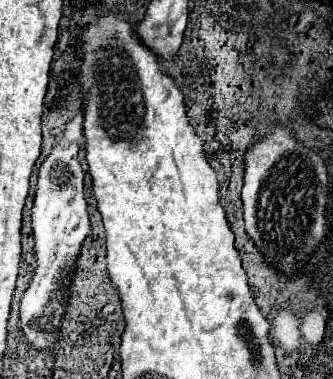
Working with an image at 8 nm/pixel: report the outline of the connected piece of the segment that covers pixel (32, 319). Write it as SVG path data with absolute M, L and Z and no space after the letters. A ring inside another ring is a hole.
M77 113L67 129L63 139L53 147L39 167L35 203L31 207L31 225L35 241L35 271L31 275L29 287L25 289L19 305L19 329L25 337L25 343L33 349L47 349L59 339L61 317L67 311L73 277L77 273L77 257L81 253L83 241L91 231L87 203L83 195L83 169L77 159L79 141L83 137L83 115ZM71 181L77 193L71 193Z

